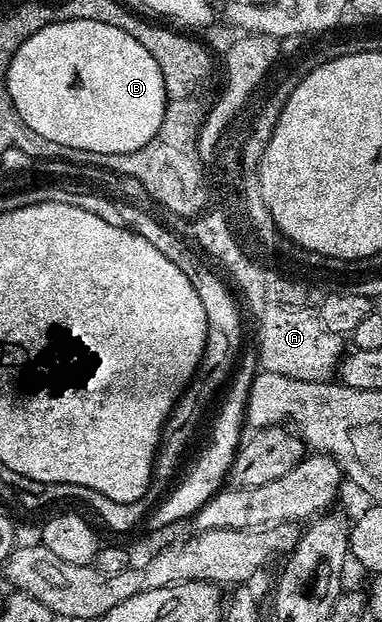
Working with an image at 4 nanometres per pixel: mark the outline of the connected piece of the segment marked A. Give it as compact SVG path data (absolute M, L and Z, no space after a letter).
M267 305L261 310L259 318L259 364L263 370L277 372L277 376L289 376L293 380L310 382L330 382L336 377L339 363L345 353L344 339L329 332L319 323L318 317L307 308Z

